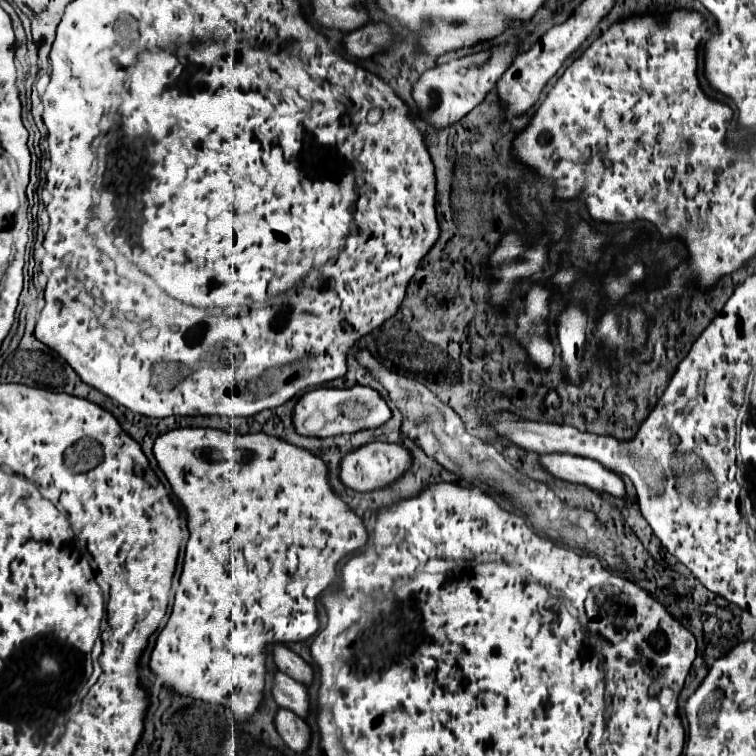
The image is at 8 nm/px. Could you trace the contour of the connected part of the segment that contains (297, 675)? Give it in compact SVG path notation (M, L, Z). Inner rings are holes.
M276 644L272 646L272 660L278 666L280 672L288 672L288 676L292 676L294 680L302 682L302 684L310 684L312 682L312 668L298 656L294 654L286 644Z

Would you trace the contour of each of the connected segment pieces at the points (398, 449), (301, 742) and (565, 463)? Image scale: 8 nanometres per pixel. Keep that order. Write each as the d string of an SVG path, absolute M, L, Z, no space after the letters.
M370 442L364 444L352 452L348 452L340 460L340 480L356 490L356 492L370 492L376 488L382 488L386 484L392 484L398 476L402 476L410 466L410 452L400 444L386 444L386 442Z
M280 708L278 714L274 716L274 726L276 732L280 734L280 738L292 748L292 750L306 750L308 742L310 742L310 728L308 724L296 716L292 710Z
M538 454L538 464L554 478L586 484L596 492L608 492L618 498L626 494L624 482L596 460L580 458L574 454Z

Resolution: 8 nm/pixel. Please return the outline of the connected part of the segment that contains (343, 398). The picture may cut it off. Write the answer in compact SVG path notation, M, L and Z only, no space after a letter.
M352 386L352 388L316 388L306 392L292 410L292 424L294 430L302 436L338 436L338 434L352 434L358 430L372 430L380 428L392 416L386 400L368 386Z

